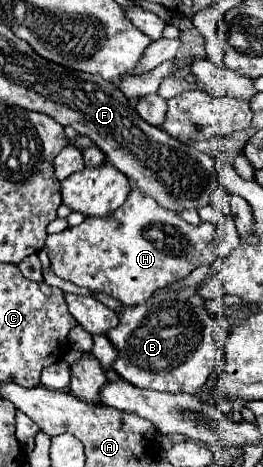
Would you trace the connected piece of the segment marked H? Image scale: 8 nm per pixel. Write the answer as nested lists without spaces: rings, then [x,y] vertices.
[[[132,190],[126,202],[120,206],[120,210],[116,210],[112,216],[116,222],[104,222],[104,218],[86,218],[80,226],[66,228],[60,234],[50,234],[46,238],[46,248],[56,276],[74,282],[76,286],[84,286],[94,292],[108,294],[126,306],[144,304],[158,288],[176,282],[188,276],[194,268],[202,266],[204,252],[210,250],[214,240],[212,224],[202,222],[200,226],[192,226],[172,210],[158,206],[156,200],[144,196],[140,190]]]

